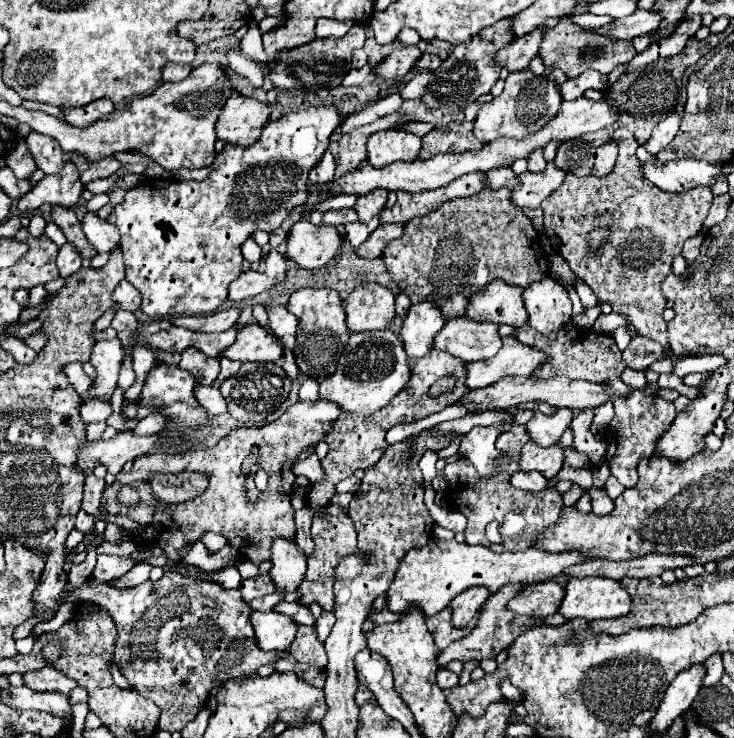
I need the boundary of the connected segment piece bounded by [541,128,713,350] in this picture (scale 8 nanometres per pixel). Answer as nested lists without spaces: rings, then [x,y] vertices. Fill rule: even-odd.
[[[617,128],[611,140],[619,144],[615,170],[607,178],[577,178],[567,174],[555,194],[541,204],[544,232],[547,236],[557,236],[553,246],[599,300],[607,300],[613,312],[627,316],[639,336],[647,336],[659,342],[663,350],[669,350],[667,324],[661,316],[667,302],[661,292],[661,282],[671,274],[673,258],[681,254],[683,242],[701,230],[713,194],[707,186],[677,194],[651,186],[639,170],[635,156],[639,144],[633,134],[627,128]],[[595,228],[609,228],[611,236],[603,248],[591,252],[589,232]]]

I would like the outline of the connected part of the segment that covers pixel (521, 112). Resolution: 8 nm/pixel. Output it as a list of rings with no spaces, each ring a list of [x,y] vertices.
[[[529,68],[509,74],[505,80],[505,90],[501,96],[493,98],[487,104],[481,104],[475,124],[473,124],[473,134],[477,140],[483,144],[495,140],[495,138],[525,138],[527,134],[535,134],[547,118],[553,118],[561,106],[561,94],[559,88],[549,82],[547,78],[537,78]]]

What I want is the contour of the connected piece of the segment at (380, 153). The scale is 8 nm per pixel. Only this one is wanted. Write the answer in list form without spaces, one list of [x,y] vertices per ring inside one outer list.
[[[391,128],[371,134],[367,142],[367,158],[373,168],[383,168],[397,160],[413,162],[421,150],[421,138],[415,134]]]

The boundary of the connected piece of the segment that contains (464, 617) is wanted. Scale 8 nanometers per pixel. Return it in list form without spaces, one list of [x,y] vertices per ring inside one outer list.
[[[475,586],[475,588],[465,590],[457,598],[453,598],[449,604],[453,608],[453,626],[457,626],[457,628],[467,626],[467,622],[481,610],[483,602],[489,596],[491,596],[491,592],[485,586]]]

